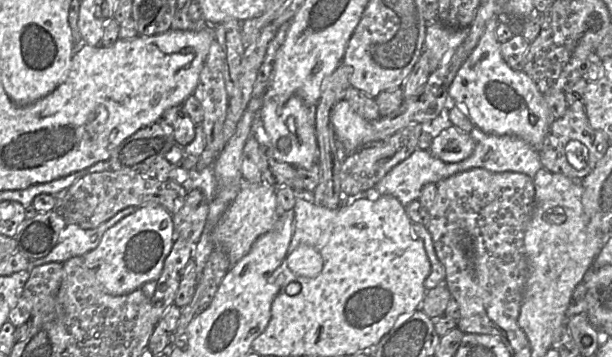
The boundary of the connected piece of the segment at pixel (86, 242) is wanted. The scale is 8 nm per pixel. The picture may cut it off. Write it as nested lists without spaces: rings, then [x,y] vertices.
[[[128,207],[121,210],[108,221],[93,229],[84,229],[75,224],[66,224],[61,230],[58,242],[51,252],[45,257],[30,260],[30,267],[36,267],[47,263],[64,263],[76,256],[83,256],[95,249],[103,234],[124,217],[133,213],[138,207]]]

